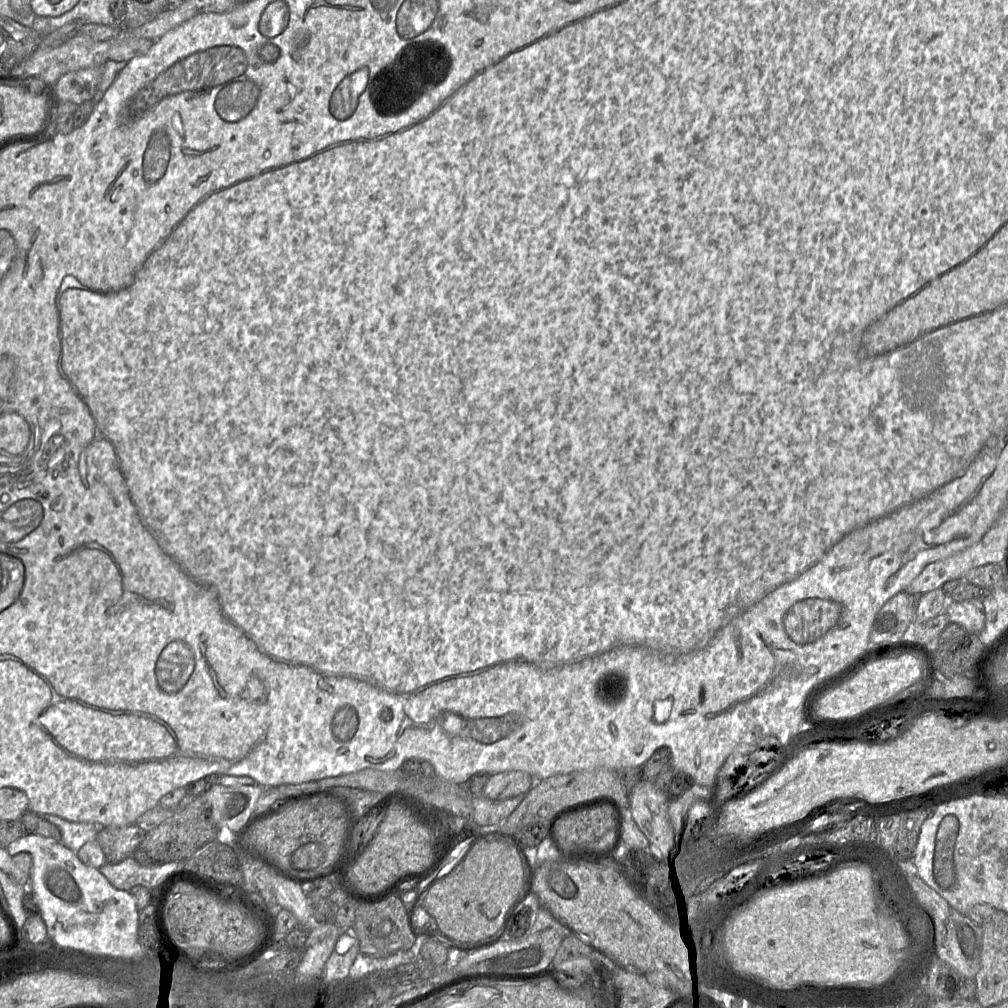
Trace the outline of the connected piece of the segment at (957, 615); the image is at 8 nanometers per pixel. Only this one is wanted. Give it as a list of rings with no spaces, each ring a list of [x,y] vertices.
[[[981,600],[949,601],[945,612],[952,623],[961,625],[968,634],[979,634],[985,624],[985,610]]]

